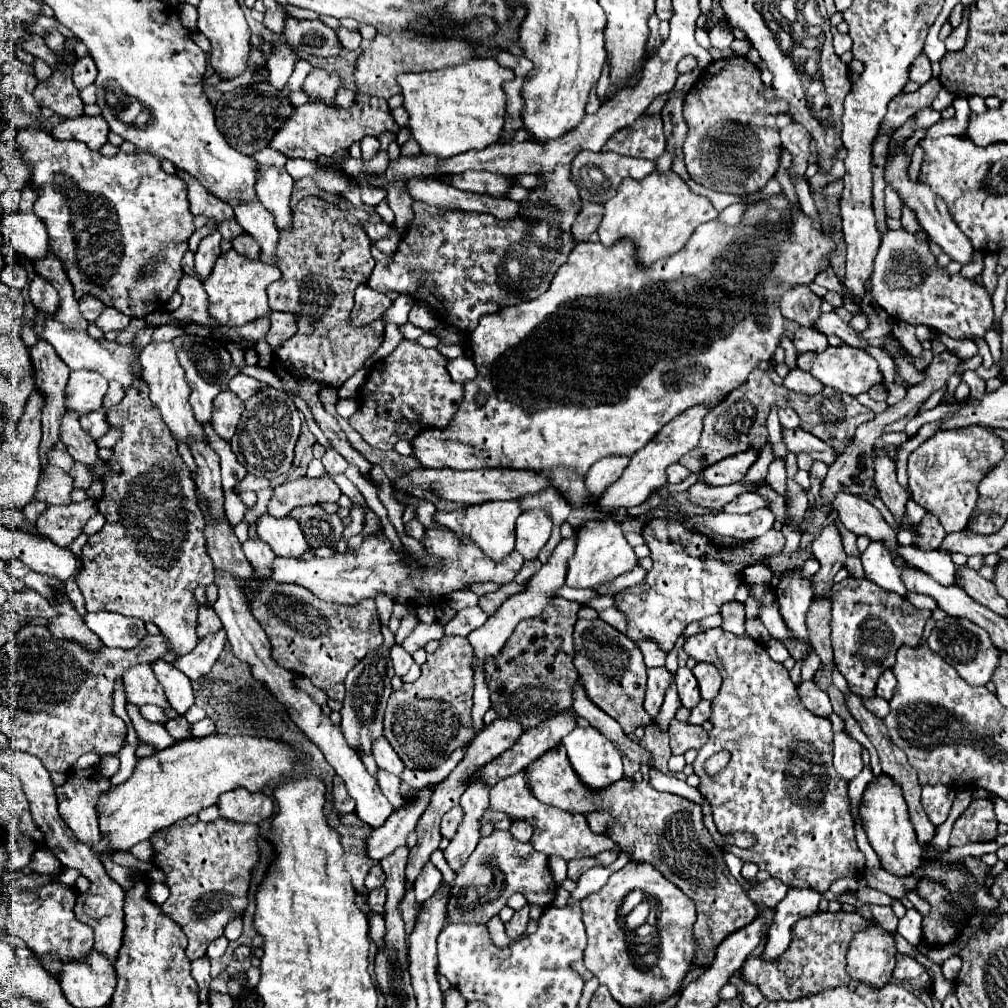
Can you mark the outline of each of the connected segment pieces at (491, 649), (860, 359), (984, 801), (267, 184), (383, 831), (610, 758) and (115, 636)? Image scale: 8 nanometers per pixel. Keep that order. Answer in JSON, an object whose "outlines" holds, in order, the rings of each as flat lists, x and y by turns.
{"outlines":[[[575,530,575,534,573,534,571,538,563,538,563,540,559,542,559,546,557,546,557,548,553,550,553,554,549,556,547,564,543,564,541,570,531,576,531,580,527,582,527,586,525,586,523,592,517,592,517,594,513,594,511,598,507,598,507,602,503,602,503,606,501,606,493,616,489,616,487,622,485,622,481,628,473,630,473,632,467,636,469,642,471,642,471,646,473,646,473,650,475,650,475,658,477,658,481,664,485,664,487,658,497,656,497,654,503,650,505,642,509,640,509,636,513,634,515,626,517,626,521,620,539,616,539,614,545,610,545,606,555,600,557,590,561,590,561,588,565,586,567,564,569,564,571,556,575,554,575,546,577,546,577,530]],[[843,344,839,348,829,346,821,354,817,354,817,352,803,352,803,354,797,356,797,366,801,370,805,370,805,372,811,372,825,386,831,386,831,388,835,388,839,392,845,392,845,394,851,394,851,396,867,392,871,386,883,382,883,374,879,370,875,358,869,356,861,348,853,348,853,346,847,346,847,344]],[[979,798,959,816,951,832,951,846,971,842,989,842,997,836,997,818,993,812,993,798]],[[259,166,259,182,255,184,259,202,273,214,275,226,279,230,293,228,293,210,291,210,291,192,293,178,285,168,277,166]],[[423,786,423,788,415,790,413,798,403,808,395,810,381,828,373,830,371,838,367,840,371,858,383,860,393,850,407,844,407,836,409,836,409,832,415,830,421,814,427,810,433,790,435,790,435,786]],[[575,728,563,740,571,766,587,786,603,788,623,778,619,748,597,728]],[[91,612,85,622,107,648,135,648,147,636,143,620,117,612]]]}

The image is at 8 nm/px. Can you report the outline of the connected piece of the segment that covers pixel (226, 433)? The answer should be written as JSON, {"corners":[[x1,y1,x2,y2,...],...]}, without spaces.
{"corners":[[229,390,215,396,211,424,213,424,213,430,217,432,219,438,229,442,237,434,237,424,241,420,243,410,245,410,243,400,235,398,235,394,231,394]]}

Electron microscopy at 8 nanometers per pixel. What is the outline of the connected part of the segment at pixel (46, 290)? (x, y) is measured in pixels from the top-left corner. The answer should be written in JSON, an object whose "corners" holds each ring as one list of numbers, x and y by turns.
{"corners":[[39,274,33,276,33,280,29,284,29,292,31,292,31,300,33,300,37,310,43,310,43,312,55,312,57,310,57,306,59,306,57,290]]}

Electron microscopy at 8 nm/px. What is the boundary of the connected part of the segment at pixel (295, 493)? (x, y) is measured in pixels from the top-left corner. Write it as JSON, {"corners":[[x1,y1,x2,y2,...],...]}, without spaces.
{"corners":[[297,478,275,488,273,498,269,500,267,514,273,518,285,518,295,506,309,506,319,502,337,502,341,488,329,478]]}

